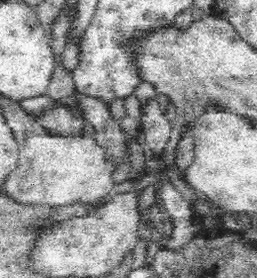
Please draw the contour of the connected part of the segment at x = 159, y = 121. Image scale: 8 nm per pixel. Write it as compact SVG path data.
M155 96L141 104L140 111L139 119L146 143L157 154L162 153L171 132L171 124L165 116L165 110L160 107Z

